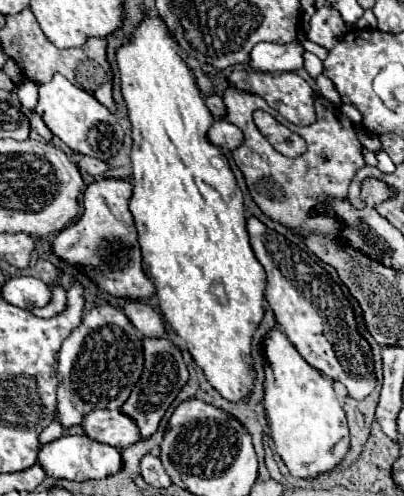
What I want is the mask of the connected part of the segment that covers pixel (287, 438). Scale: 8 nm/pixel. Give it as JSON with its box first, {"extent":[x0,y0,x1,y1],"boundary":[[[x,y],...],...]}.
{"extent":[263,328,349,478],"boundary":[[[279,328],[269,330],[263,338],[263,356],[267,360],[263,406],[271,438],[275,442],[275,452],[297,478],[315,478],[321,472],[331,472],[345,456],[333,454],[333,446],[343,444],[349,438],[345,412],[335,396],[331,380],[309,366]]]}

